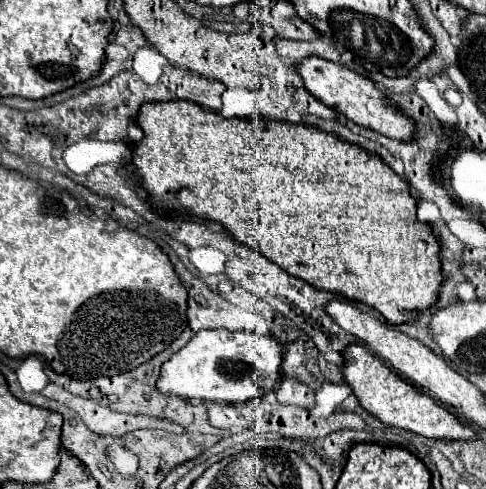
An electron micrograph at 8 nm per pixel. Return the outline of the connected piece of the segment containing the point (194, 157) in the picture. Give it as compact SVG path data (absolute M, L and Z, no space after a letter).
M190 101L144 103L140 107L138 117L136 117L136 125L144 131L144 139L130 143L132 145L130 147L130 155L132 155L130 165L134 165L136 183L138 183L138 187L142 187L148 193L148 203L156 215L168 217L168 219L172 215L172 219L192 217L192 219L202 219L202 221L214 221L214 223L222 225L228 233L232 233L232 237L236 241L260 251L266 259L276 263L280 269L284 269L292 277L310 283L314 289L332 291L332 293L338 293L350 301L360 301L360 303L376 309L390 325L406 323L412 319L412 313L422 311L422 309L436 303L438 287L442 283L440 259L438 259L440 245L438 245L436 237L432 235L430 225L420 223L416 219L416 199L410 195L408 183L404 179L400 179L388 165L384 165L380 157L376 157L376 155L372 155L372 153L368 153L348 141L342 141L334 135L328 135L328 133L320 131L318 127L280 123L280 121L268 121L268 119L254 119L254 117L226 119L220 113L208 111L208 109L198 107L196 103L190 103Z

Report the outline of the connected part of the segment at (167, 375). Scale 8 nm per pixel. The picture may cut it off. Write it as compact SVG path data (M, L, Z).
M210 329L196 333L178 353L174 353L160 371L156 391L180 399L200 399L206 403L246 403L262 397L276 387L276 373L282 363L282 347L270 335Z

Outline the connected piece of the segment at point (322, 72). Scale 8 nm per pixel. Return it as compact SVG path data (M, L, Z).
M316 55L304 57L300 63L294 65L294 69L302 77L304 87L310 95L314 95L318 101L332 107L340 115L352 119L356 125L372 129L372 131L386 135L386 137L392 137L392 139L400 139L400 141L412 139L414 123L410 119L406 119L400 111L394 111L388 105L388 99L382 95L380 89L376 89L376 85L370 79L366 79L366 77L362 77L342 65L336 65L332 61L316 57Z

